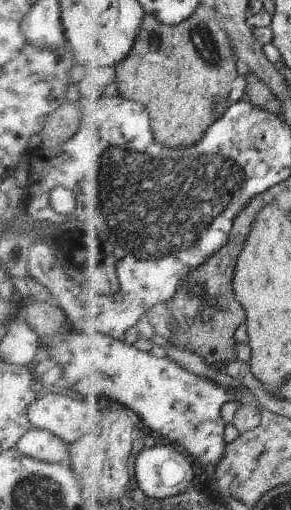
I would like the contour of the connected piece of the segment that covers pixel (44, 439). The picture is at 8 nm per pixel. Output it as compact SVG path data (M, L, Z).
M31 428L19 440L17 450L25 456L46 462L65 463L67 445L51 431Z

